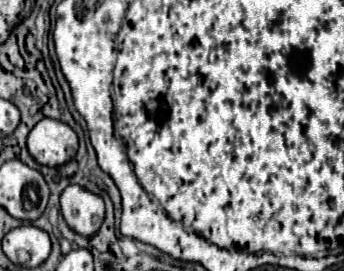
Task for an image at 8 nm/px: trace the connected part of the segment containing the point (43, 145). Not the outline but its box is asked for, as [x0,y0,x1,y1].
[28,117,78,167]

